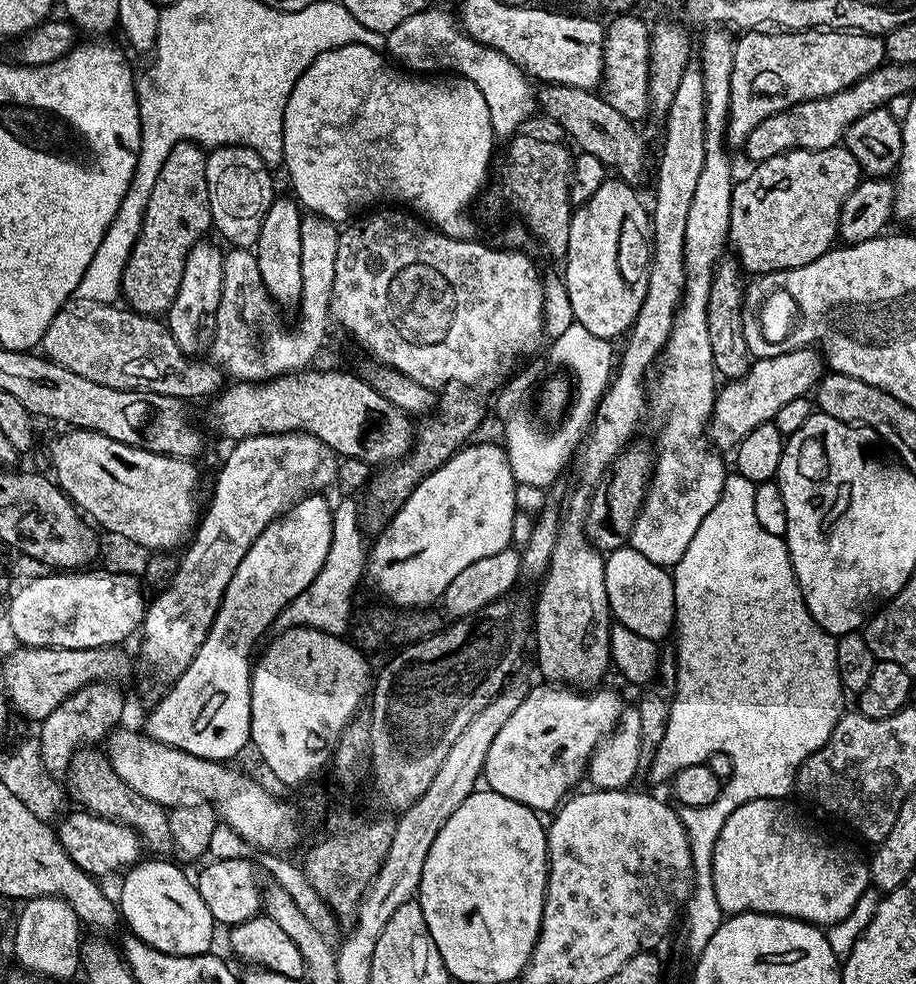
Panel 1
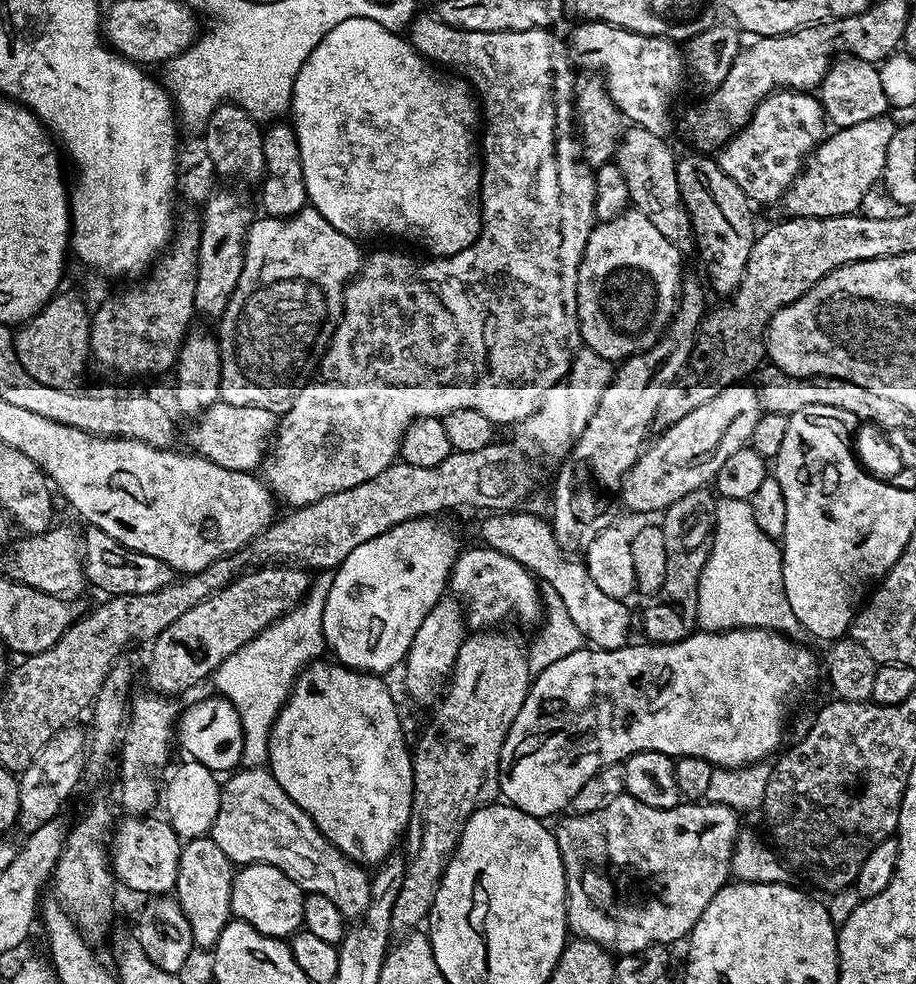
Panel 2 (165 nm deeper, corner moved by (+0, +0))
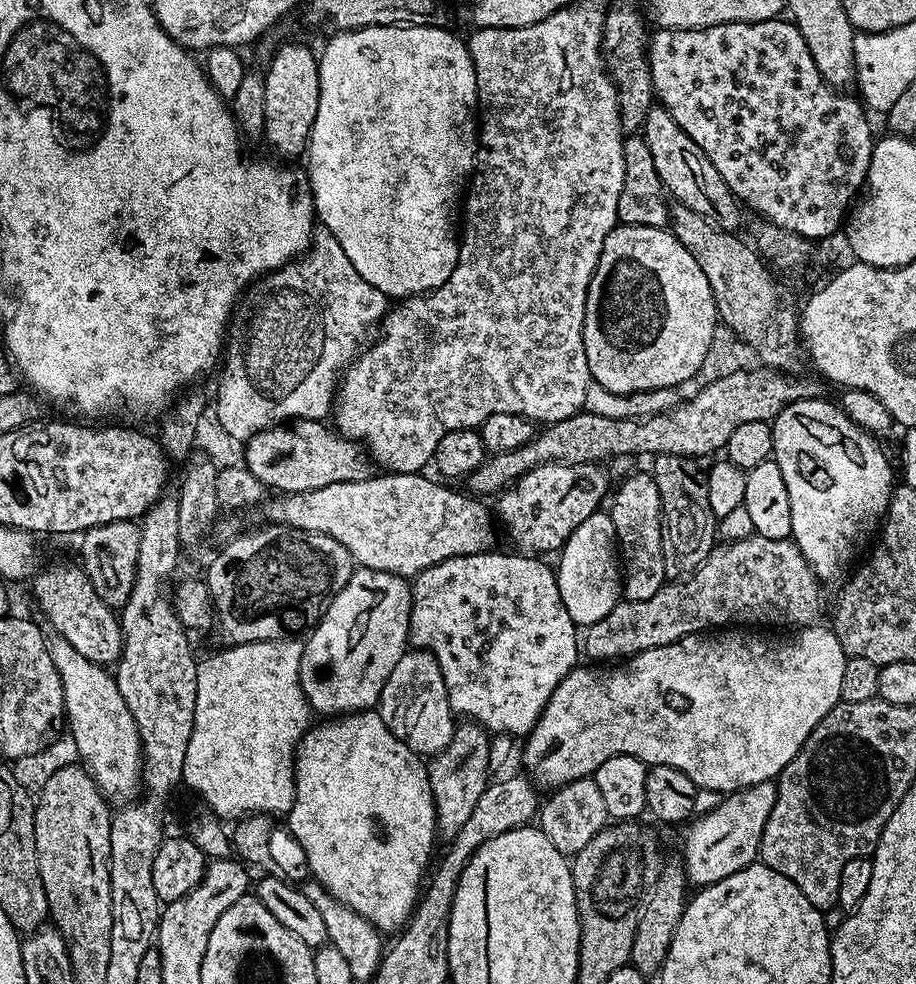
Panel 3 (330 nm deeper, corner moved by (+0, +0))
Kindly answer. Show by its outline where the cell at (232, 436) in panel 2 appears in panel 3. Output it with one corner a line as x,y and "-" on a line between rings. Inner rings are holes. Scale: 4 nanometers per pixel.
294,420
275,424
273,428
263,428
262,431
255,432
243,445
242,464
251,474
260,479
268,490
275,490
280,494
318,490
322,486
331,486
334,482
365,479
369,475
370,464
362,455
361,449
353,441
344,439
335,427
328,425
327,428
326,425
327,423
319,420

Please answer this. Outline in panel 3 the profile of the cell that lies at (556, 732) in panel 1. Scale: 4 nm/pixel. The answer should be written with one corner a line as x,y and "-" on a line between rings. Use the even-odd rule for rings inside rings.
804,626
793,631
783,640
783,635
759,636
756,630
720,630
715,634
697,634
695,636
683,636
678,642
651,648
638,655
625,659
619,666
608,666
605,672
595,672
592,668
577,666
572,669
550,696
550,702
542,710
538,722
528,733
524,744
524,764
527,775
541,789
555,790
561,784
569,784
571,780
582,780
591,777
606,762
615,756
637,756
639,760
651,766
654,764
665,764
674,766
686,774
695,782
697,789
708,792
720,792
727,794
739,792
741,788
750,788
754,784
761,784
767,780
775,781
780,775
780,771
791,762
798,754
800,747
806,742
806,738
830,714
830,710
835,704
841,703
842,694
842,674
846,670
848,657
845,656
842,646
838,642
836,633
831,627
824,626

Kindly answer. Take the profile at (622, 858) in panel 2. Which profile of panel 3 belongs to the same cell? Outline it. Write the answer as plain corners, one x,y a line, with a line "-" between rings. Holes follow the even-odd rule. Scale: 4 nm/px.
767,780
750,788
741,788
739,792
727,793
721,800
724,801
717,808
710,809
705,816
697,815
687,825
682,864
689,885
722,882
722,878
730,878
730,874
757,863
762,830
766,830
766,818
770,818
770,810
776,801
776,786

